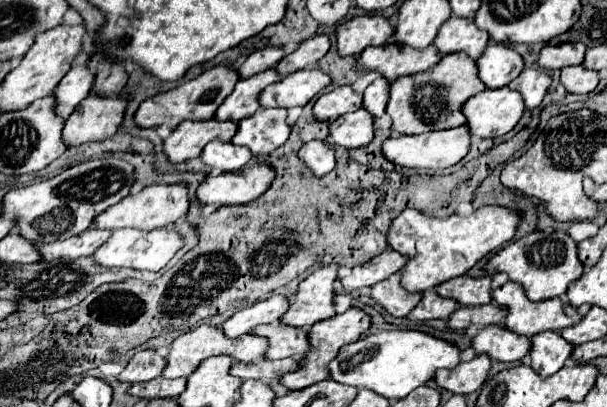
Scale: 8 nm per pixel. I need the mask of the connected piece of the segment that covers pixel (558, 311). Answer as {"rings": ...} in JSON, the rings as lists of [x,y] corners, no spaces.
{"rings":[[[507,281],[503,287],[495,289],[493,291],[493,301],[499,303],[499,305],[507,305],[509,309],[509,315],[507,315],[507,321],[505,321],[505,327],[519,333],[519,335],[525,335],[525,337],[533,337],[541,331],[561,331],[565,327],[571,327],[571,325],[577,325],[583,315],[573,309],[571,305],[567,305],[565,301],[561,299],[543,299],[543,301],[531,301],[523,289],[523,285],[515,283],[515,281]]]}

